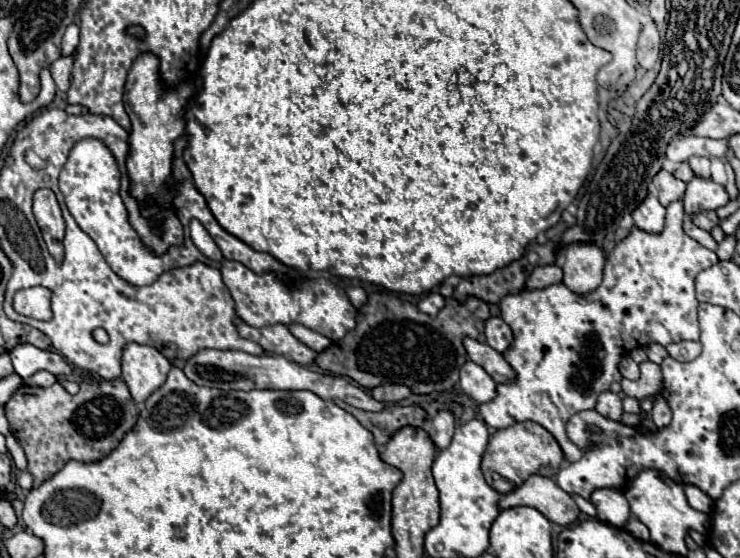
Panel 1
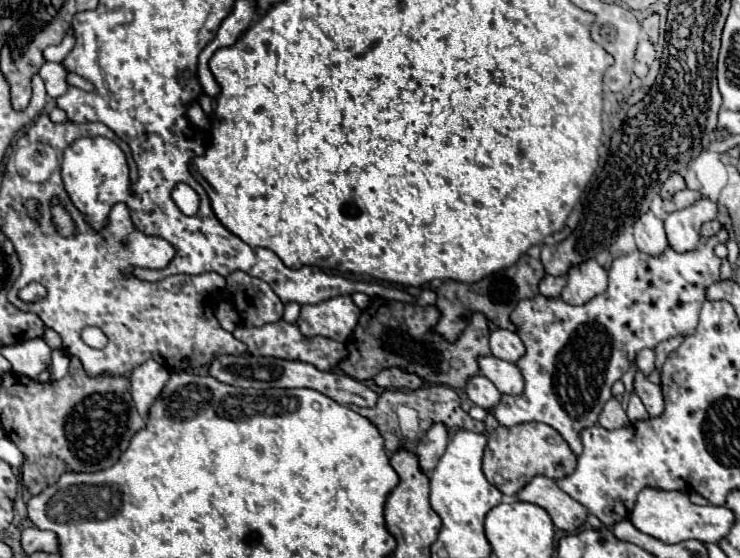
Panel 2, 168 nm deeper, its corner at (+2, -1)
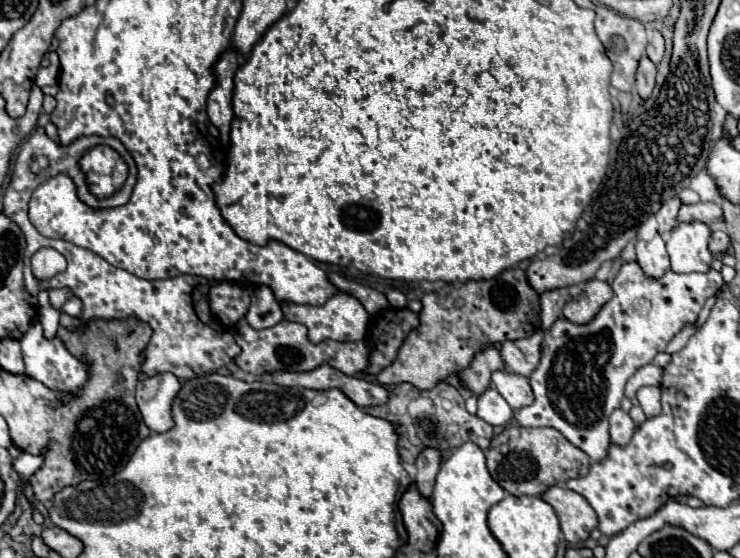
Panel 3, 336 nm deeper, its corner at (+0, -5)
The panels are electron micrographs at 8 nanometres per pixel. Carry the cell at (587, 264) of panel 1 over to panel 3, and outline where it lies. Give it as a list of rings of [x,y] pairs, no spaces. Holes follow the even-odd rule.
[[[590,280],[582,286],[582,294],[576,302],[568,302],[564,306],[564,318],[574,324],[590,322],[598,310],[612,298],[612,288],[608,282]]]

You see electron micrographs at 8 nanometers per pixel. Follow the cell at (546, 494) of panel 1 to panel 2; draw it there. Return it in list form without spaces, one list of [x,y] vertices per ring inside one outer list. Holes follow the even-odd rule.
[[[544,476],[532,478],[532,482],[528,482],[528,486],[518,492],[518,500],[544,508],[550,514],[554,526],[564,532],[574,532],[582,528],[588,516],[588,510],[582,504],[560,490],[554,480]]]

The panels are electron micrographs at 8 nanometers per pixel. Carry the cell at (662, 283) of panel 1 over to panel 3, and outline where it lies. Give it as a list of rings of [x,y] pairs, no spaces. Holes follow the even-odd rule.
[[[636,262],[624,264],[612,282],[612,290],[614,290],[612,300],[604,304],[604,308],[598,312],[598,316],[592,322],[580,326],[580,324],[572,324],[566,318],[560,318],[552,324],[550,330],[544,332],[542,360],[530,376],[530,386],[536,398],[530,406],[516,412],[514,416],[516,422],[520,426],[552,426],[558,432],[562,432],[566,440],[570,440],[574,446],[584,450],[592,462],[602,462],[610,446],[608,418],[612,410],[620,408],[628,378],[636,372],[636,368],[650,364],[658,352],[664,352],[666,344],[688,322],[696,322],[704,302],[710,296],[714,296],[722,284],[724,284],[722,274],[716,270],[710,270],[706,274],[696,274],[696,272],[676,274],[668,270],[662,278],[652,280],[644,276],[642,268]]]

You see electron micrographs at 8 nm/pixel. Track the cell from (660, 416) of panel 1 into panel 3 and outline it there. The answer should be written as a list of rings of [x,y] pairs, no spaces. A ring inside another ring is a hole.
[[[658,386],[640,388],[636,396],[638,396],[638,402],[640,402],[640,406],[648,418],[660,414],[660,388]]]

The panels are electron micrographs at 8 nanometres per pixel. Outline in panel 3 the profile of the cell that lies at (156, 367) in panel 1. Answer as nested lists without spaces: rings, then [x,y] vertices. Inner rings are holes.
[[[156,374],[138,382],[136,402],[144,424],[152,432],[168,432],[174,426],[172,400],[178,390],[180,382],[174,374]]]

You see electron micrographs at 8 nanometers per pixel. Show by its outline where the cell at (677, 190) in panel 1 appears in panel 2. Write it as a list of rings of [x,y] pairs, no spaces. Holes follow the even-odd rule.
[[[684,188],[684,190],[676,192],[672,198],[668,198],[668,200],[662,200],[662,208],[664,208],[664,212],[682,210],[682,208],[686,208],[686,206],[694,204],[698,198],[700,198],[700,192],[694,192],[694,190],[688,190],[688,188]]]

